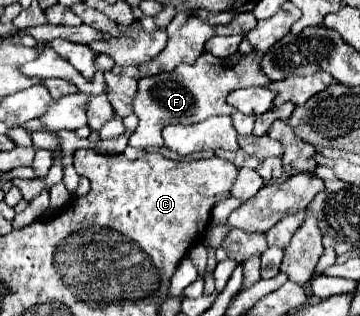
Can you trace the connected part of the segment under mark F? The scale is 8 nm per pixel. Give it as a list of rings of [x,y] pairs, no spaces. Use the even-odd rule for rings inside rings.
[[[208,52],[200,54],[194,64],[180,64],[174,72],[162,72],[138,80],[138,92],[132,100],[134,114],[138,116],[138,128],[130,136],[128,144],[134,148],[162,146],[162,128],[168,124],[194,124],[216,114],[234,114],[236,108],[226,104],[226,96],[238,88],[268,86],[270,80],[260,72],[260,54],[240,54],[230,58],[216,58]]]

